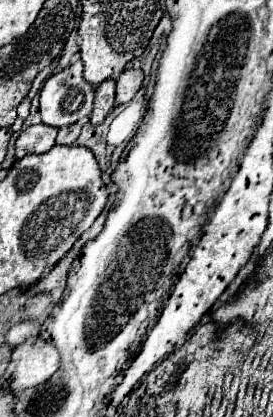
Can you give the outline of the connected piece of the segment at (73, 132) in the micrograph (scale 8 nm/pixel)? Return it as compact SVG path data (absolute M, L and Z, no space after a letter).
M77 122L77 124L71 124L71 126L59 128L57 144L75 144L77 136L81 134L81 124L83 124L83 122Z

